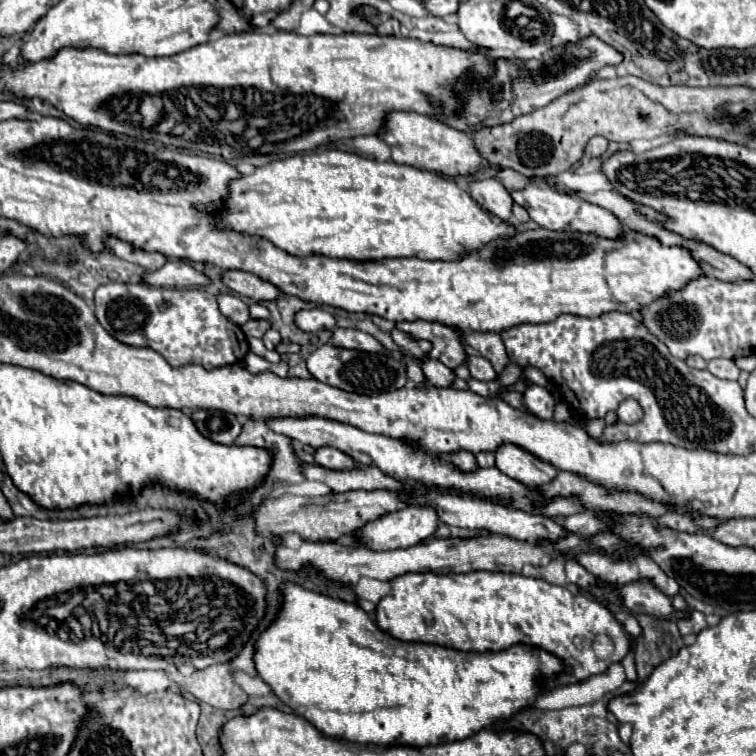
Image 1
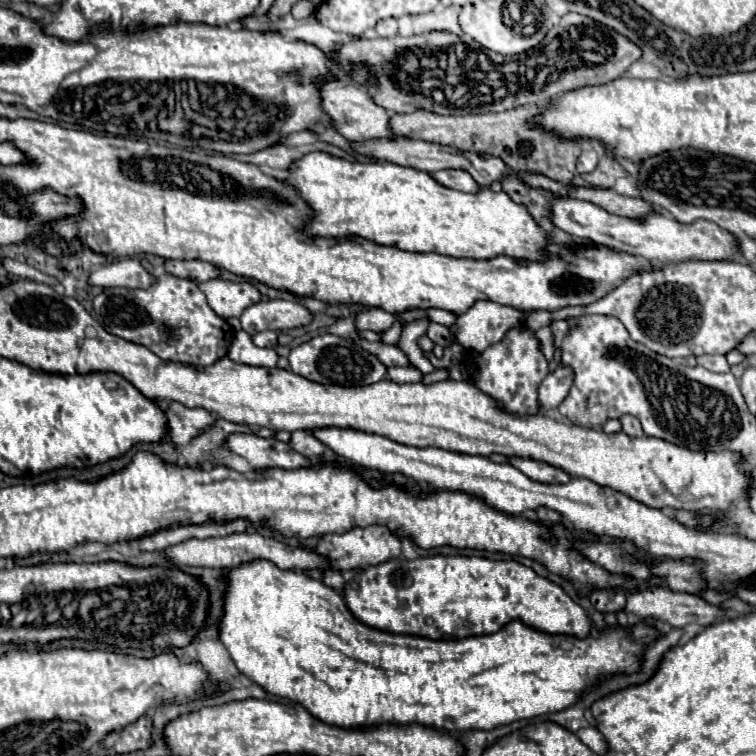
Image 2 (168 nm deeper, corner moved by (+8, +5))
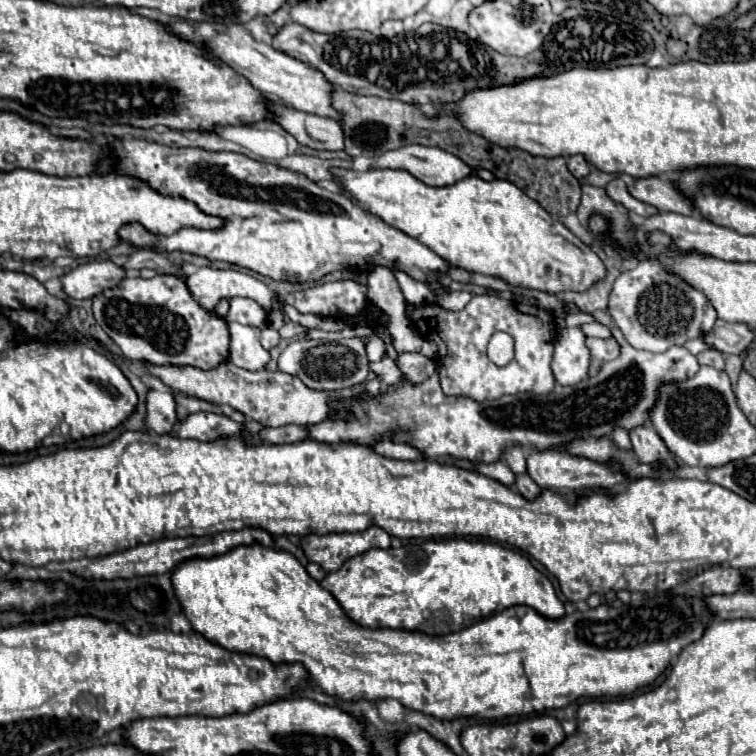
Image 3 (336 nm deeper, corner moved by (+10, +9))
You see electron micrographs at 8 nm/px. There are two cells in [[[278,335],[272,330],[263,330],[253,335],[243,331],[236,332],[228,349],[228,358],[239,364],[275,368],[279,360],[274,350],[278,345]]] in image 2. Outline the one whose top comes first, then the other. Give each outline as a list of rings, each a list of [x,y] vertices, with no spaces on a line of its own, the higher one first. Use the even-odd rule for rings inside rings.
[[[263,330],[262,332],[257,332],[257,334],[251,335],[253,344],[258,346],[258,348],[269,348],[274,349],[278,345],[278,333],[272,330]]]
[[[243,331],[235,333],[227,355],[233,362],[256,367],[275,368],[279,360],[274,349],[258,348],[253,344],[251,334]]]

